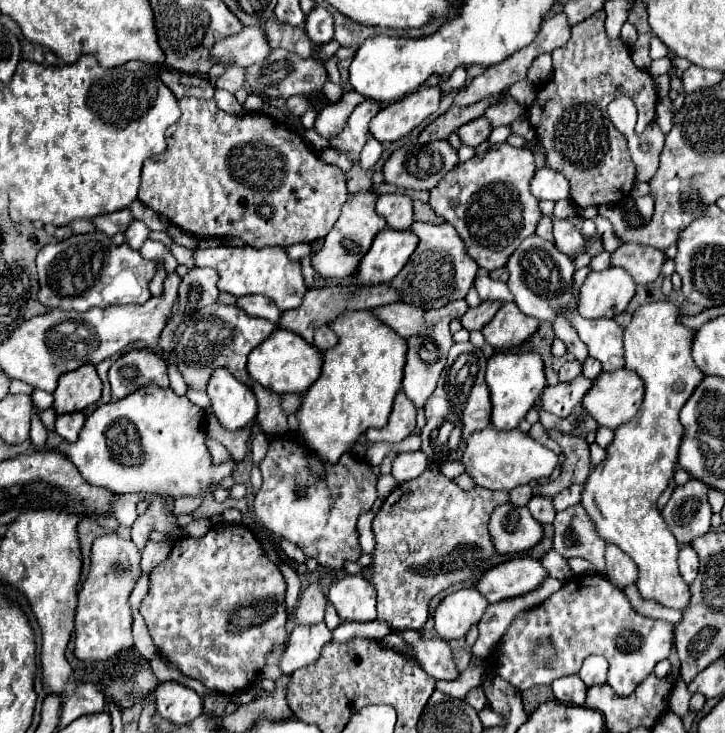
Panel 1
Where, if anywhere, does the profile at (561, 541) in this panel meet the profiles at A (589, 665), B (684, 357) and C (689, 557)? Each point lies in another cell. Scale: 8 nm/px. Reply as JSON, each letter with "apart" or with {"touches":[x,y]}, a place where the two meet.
{"A":"apart","B":{"touches":[593,523]},"C":"apart"}

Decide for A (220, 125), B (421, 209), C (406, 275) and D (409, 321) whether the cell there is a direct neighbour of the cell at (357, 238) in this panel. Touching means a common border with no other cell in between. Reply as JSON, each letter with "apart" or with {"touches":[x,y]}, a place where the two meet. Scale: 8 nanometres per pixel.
{"A":{"touches":[338,216]},"B":"apart","C":"apart","D":"apart"}

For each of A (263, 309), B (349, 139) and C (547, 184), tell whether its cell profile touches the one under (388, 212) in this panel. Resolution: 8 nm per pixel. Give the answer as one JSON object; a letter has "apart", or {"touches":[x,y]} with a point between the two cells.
{"A":"apart","B":"apart","C":"apart"}

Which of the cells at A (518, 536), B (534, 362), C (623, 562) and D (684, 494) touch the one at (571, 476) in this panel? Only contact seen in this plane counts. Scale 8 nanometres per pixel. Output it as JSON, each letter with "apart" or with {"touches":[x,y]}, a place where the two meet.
{"A":"apart","B":"apart","C":"apart","D":"apart"}

